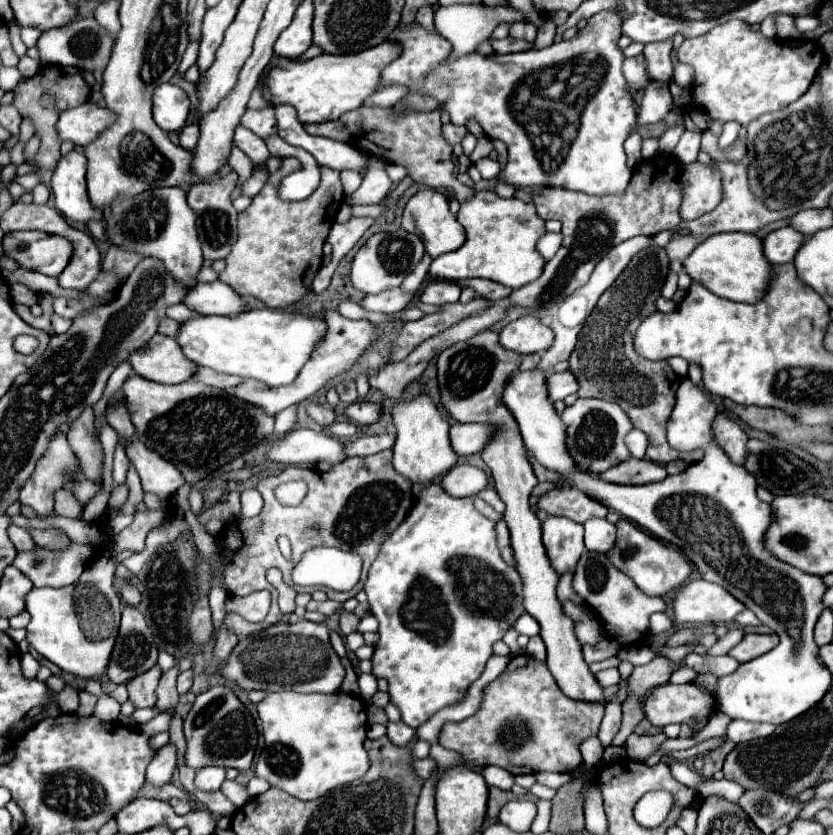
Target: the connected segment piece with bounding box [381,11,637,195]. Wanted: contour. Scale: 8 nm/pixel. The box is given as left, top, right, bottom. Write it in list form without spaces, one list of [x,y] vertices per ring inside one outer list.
[[[601,11],[569,41],[511,55],[481,55],[471,51],[453,61],[449,61],[453,51],[451,43],[437,31],[429,31],[419,23],[413,23],[407,29],[395,27],[389,39],[401,47],[401,53],[383,69],[381,85],[403,85],[409,93],[433,97],[439,101],[439,107],[449,113],[451,123],[467,125],[467,121],[477,121],[489,139],[503,141],[507,145],[508,157],[498,178],[509,185],[549,185],[591,195],[621,193],[631,179],[623,143],[637,125],[637,107],[627,91],[627,79],[623,75],[625,57],[617,45],[621,23],[623,17],[617,11]]]

